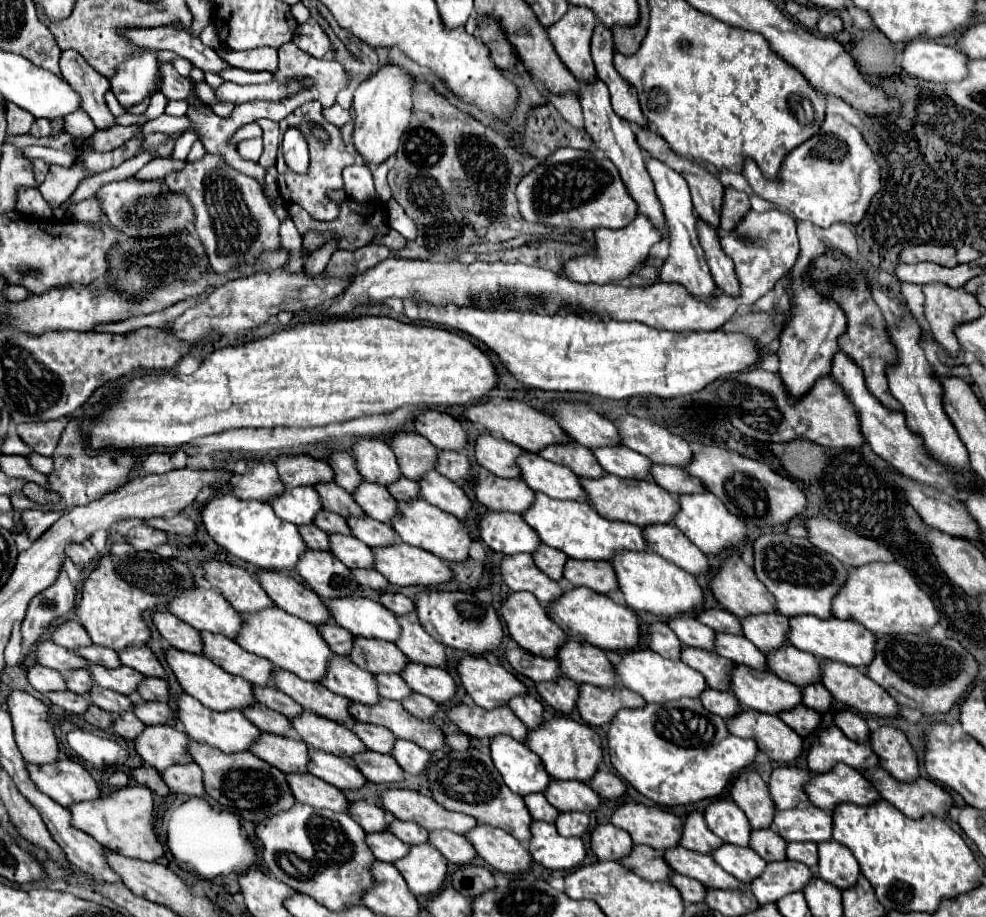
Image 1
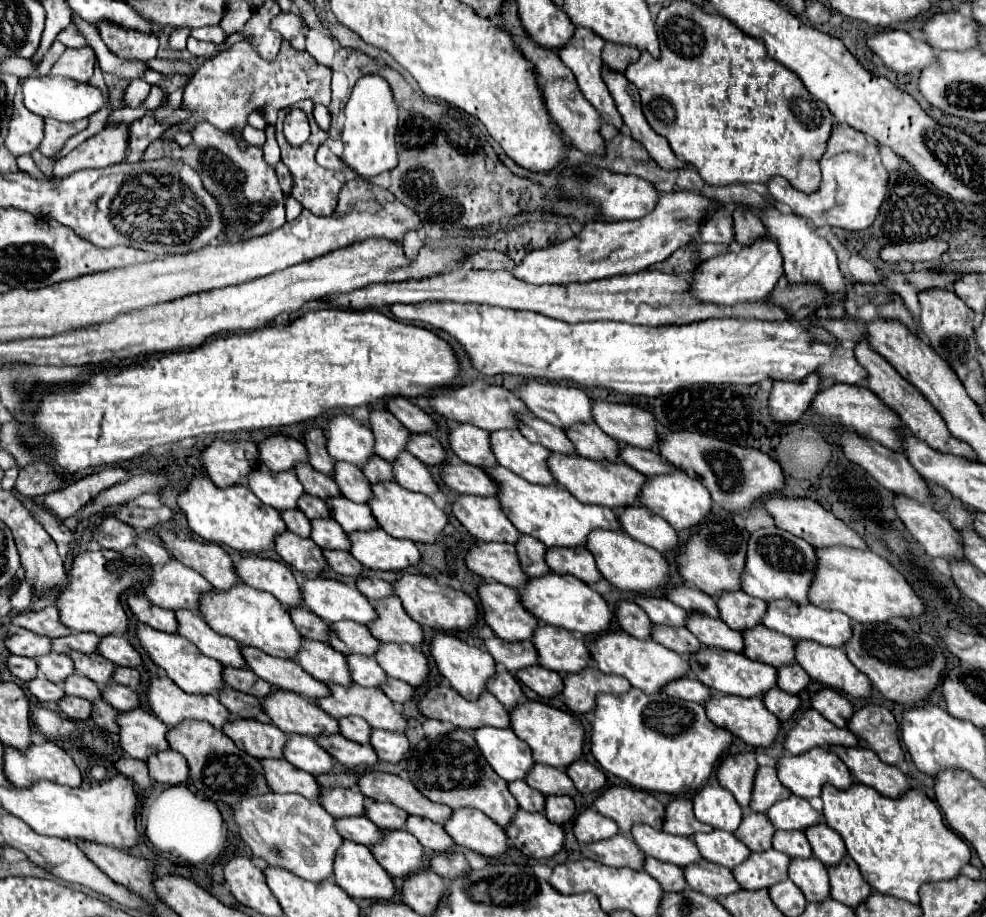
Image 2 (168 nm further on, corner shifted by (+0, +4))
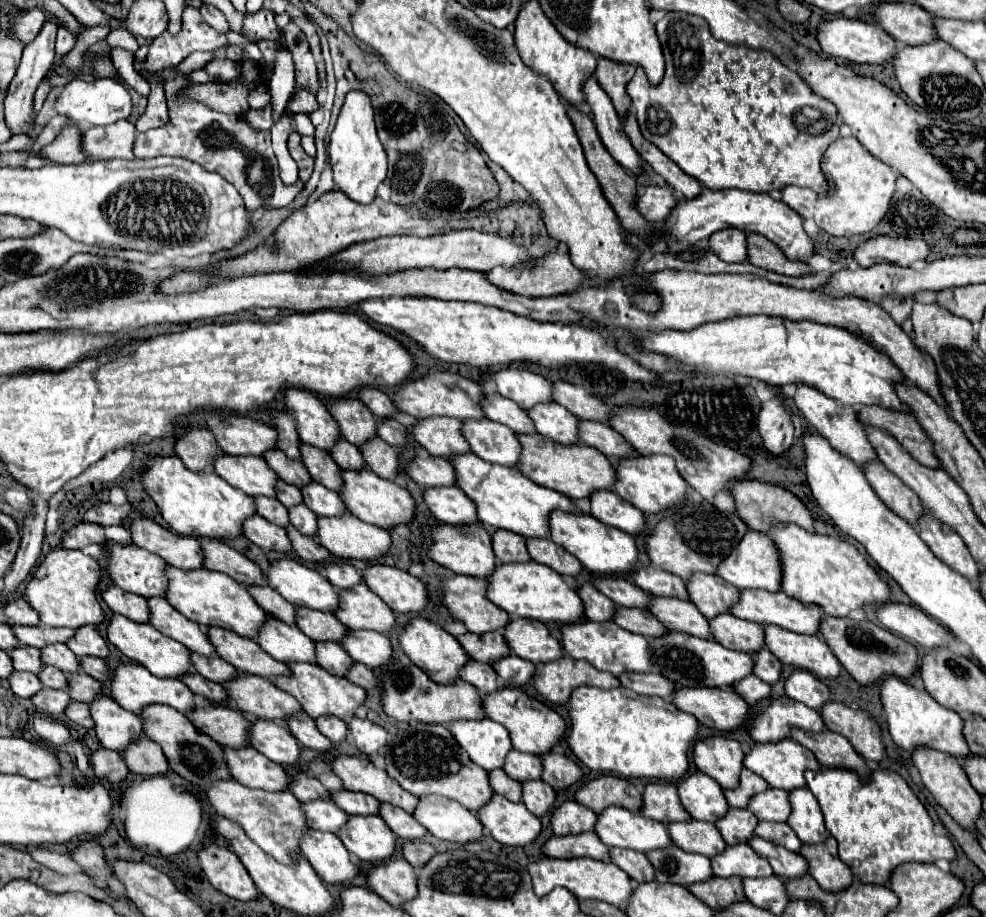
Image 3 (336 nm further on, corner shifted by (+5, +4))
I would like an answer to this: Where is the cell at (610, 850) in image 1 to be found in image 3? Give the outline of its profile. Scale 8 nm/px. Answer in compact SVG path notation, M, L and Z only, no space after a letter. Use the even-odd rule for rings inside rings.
M574 800L560 804L558 808L554 808L554 812L550 816L552 832L560 834L560 836L592 830L594 822L596 822L596 814L590 808L584 808L582 804L574 802Z

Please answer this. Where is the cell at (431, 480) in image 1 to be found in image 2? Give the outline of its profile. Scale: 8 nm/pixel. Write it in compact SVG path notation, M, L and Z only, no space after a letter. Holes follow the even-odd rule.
M401 452L397 464L393 464L393 472L395 472L395 482L411 492L421 492L427 496L441 492L429 468L409 452Z

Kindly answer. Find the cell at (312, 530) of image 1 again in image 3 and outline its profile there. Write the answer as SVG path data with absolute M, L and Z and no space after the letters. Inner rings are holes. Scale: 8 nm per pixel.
M254 496L254 504L256 504L256 514L266 518L268 522L282 526L282 528L288 524L288 510L276 498Z

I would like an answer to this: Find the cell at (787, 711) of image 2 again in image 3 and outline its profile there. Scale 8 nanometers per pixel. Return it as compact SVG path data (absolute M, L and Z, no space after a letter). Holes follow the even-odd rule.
M750 674L750 676L746 676L746 678L738 680L738 682L734 682L734 684L732 684L732 690L734 690L738 696L742 696L750 706L754 706L754 704L758 704L762 698L766 698L766 696L770 694L770 684L762 682L762 680L756 678L754 674Z

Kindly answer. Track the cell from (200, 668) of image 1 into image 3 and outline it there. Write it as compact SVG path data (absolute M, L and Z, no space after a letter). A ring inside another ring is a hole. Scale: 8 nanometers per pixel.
M112 614L106 634L108 634L108 640L126 658L142 664L154 676L160 676L160 678L182 678L184 674L188 674L192 670L188 648L184 648L182 644L176 644L176 640L164 636L162 632L156 632L156 628L152 628L152 624L138 624L138 622L132 622L130 618L126 618L122 614Z

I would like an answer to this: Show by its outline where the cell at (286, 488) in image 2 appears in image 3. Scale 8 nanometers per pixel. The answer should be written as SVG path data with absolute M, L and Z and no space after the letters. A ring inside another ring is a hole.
M220 454L214 460L214 470L230 486L246 492L248 496L274 496L278 476L268 468L260 456L230 456Z

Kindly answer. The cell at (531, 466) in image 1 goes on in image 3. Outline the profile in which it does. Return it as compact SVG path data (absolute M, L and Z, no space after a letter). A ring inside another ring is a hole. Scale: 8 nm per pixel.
M488 418L462 420L462 436L470 444L470 450L482 460L516 466L520 458L520 442L516 442L514 432L504 424L490 422Z

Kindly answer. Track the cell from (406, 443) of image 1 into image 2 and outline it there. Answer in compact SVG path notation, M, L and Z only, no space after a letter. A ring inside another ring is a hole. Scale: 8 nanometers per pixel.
M371 412L371 430L377 436L377 456L387 462L395 462L401 452L407 450L411 432L391 412Z

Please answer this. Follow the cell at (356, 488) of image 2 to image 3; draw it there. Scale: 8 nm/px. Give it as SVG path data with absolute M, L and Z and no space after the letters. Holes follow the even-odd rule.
M300 444L300 456L302 464L308 468L314 482L326 486L328 490L340 492L342 480L340 480L340 468L336 462L330 460L328 452L322 448L314 448L310 444Z

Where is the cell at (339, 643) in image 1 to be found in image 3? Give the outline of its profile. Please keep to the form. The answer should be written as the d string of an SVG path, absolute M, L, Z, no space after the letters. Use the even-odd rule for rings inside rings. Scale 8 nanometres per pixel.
M252 584L246 586L246 590L266 614L284 620L286 624L294 624L294 606L286 602L278 592L274 592L266 584Z

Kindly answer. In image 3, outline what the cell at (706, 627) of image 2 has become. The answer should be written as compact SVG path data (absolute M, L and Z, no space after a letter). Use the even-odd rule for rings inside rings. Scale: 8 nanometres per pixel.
M652 596L648 612L652 612L668 630L686 632L700 638L712 638L708 632L708 620L688 600Z

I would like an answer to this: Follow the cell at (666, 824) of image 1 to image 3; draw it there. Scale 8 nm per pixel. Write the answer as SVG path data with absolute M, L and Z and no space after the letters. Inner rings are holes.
M600 776L588 780L576 790L574 798L596 814L600 814L608 806L620 806L632 812L640 812L642 804L642 794L636 790L636 786L618 776Z

